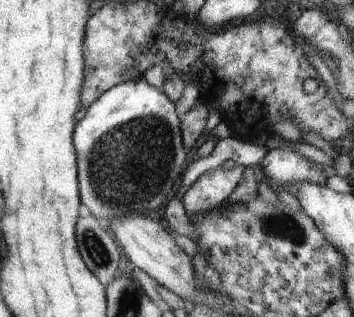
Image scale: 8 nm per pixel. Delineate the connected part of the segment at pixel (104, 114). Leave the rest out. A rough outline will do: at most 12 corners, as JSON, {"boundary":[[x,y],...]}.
{"boundary":[[147,79],[78,121],[82,205],[164,207],[183,177],[176,102]]}

